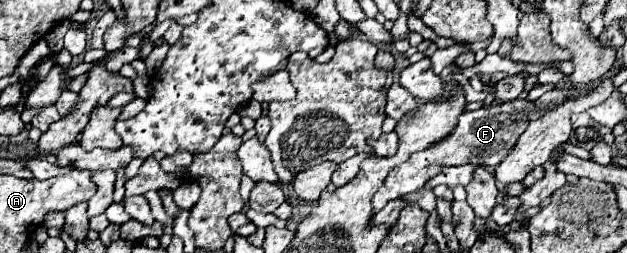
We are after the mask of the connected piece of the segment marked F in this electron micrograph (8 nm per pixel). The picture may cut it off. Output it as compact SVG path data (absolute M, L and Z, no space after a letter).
M593 84L587 86L569 86L565 90L551 90L547 94L543 94L537 102L529 102L525 98L517 98L511 102L505 102L501 106L493 106L493 108L479 108L475 112L463 112L459 116L459 122L455 126L455 130L451 132L451 136L447 136L447 140L441 140L439 144L433 144L431 148L425 148L423 152L415 152L415 156L411 156L409 160L405 160L403 164L399 164L397 168L393 168L387 176L387 180L383 182L383 186L375 192L375 196L371 198L373 204L373 214L377 214L389 200L401 198L403 194L409 192L417 192L423 188L423 184L437 176L445 166L461 166L461 164L475 164L475 166L487 166L493 168L497 166L517 144L519 136L525 132L531 116L539 118L547 108L553 108L555 104L567 100L567 98L577 98L585 92L591 92Z

